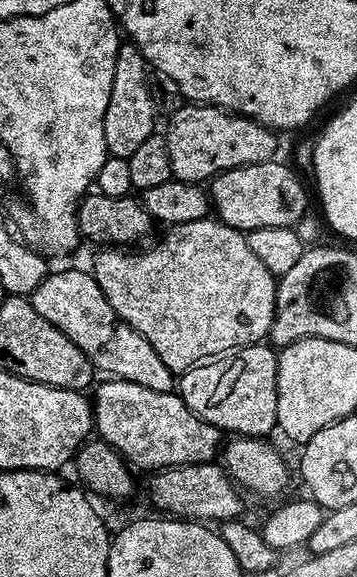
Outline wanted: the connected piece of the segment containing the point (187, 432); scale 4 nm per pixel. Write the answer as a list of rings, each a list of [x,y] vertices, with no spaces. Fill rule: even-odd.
[[[124,379],[102,381],[93,394],[93,425],[98,438],[118,451],[128,464],[156,471],[214,458],[213,445],[222,444],[223,433],[193,413],[176,392],[149,390]]]

